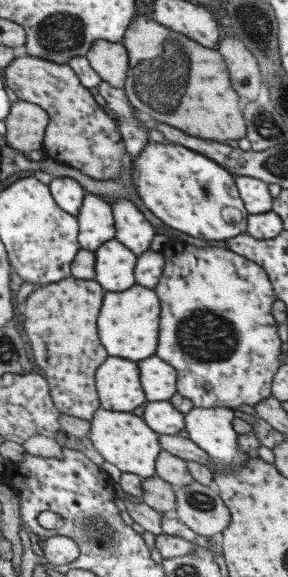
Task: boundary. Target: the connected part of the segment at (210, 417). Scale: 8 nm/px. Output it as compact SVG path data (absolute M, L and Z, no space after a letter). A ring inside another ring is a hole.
M192 407L183 416L183 425L187 437L210 457L209 465L213 469L231 468L232 470L237 470L249 458L255 458L255 452L243 453L238 449L236 444L238 435L232 428L233 418L233 410L221 407Z

